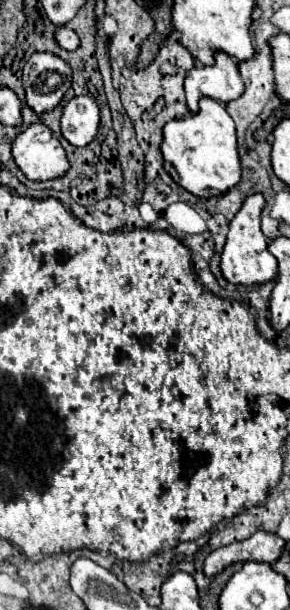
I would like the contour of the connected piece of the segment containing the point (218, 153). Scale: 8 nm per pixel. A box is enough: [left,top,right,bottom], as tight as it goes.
[162,98,240,196]

